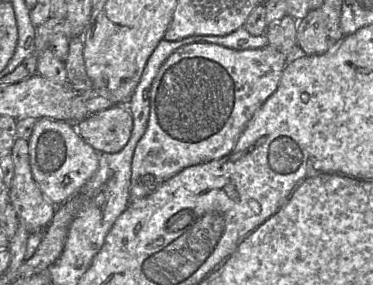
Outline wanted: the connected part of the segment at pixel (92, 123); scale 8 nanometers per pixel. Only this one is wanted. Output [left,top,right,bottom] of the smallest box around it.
[75,105,133,153]

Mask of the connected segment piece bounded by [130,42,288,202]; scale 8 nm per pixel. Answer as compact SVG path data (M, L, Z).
M199 42L181 46L171 53L152 82L147 127L132 158L130 202L152 195L164 182L187 167L230 153L254 113L276 90L287 63L288 57L270 45L235 50Z

